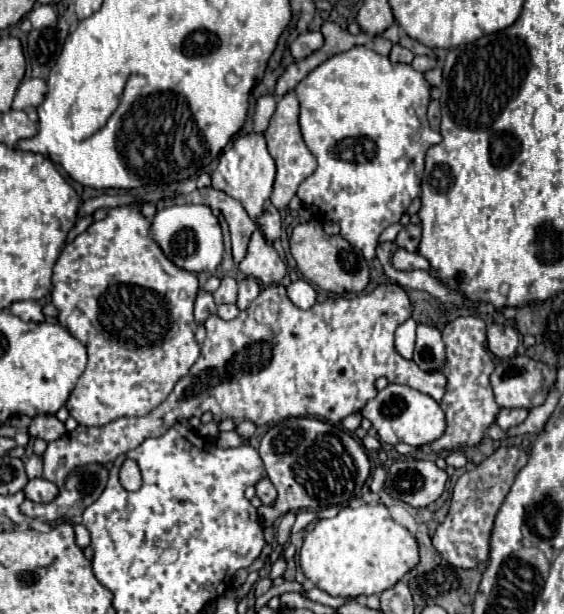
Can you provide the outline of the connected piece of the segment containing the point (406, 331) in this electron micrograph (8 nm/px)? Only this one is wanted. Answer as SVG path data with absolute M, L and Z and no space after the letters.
M407 319L395 329L395 347L397 351L409 359L413 355L413 345L415 345L415 327L417 323L413 319Z

